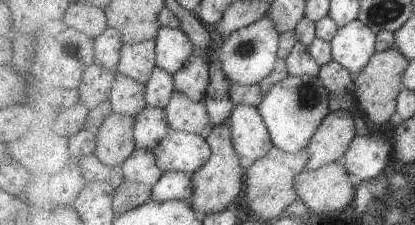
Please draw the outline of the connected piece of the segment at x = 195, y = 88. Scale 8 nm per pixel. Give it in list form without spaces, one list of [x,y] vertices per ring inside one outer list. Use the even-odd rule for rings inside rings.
[[[199,53],[191,55],[187,63],[174,74],[175,89],[195,101],[204,101],[210,83],[210,61]]]

